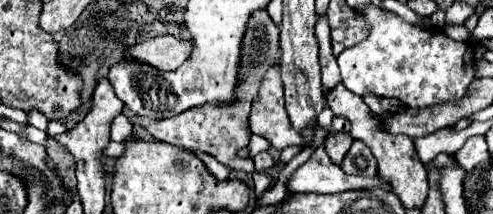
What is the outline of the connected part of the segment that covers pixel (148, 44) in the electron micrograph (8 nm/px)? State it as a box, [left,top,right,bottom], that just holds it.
[125,35,189,71]

